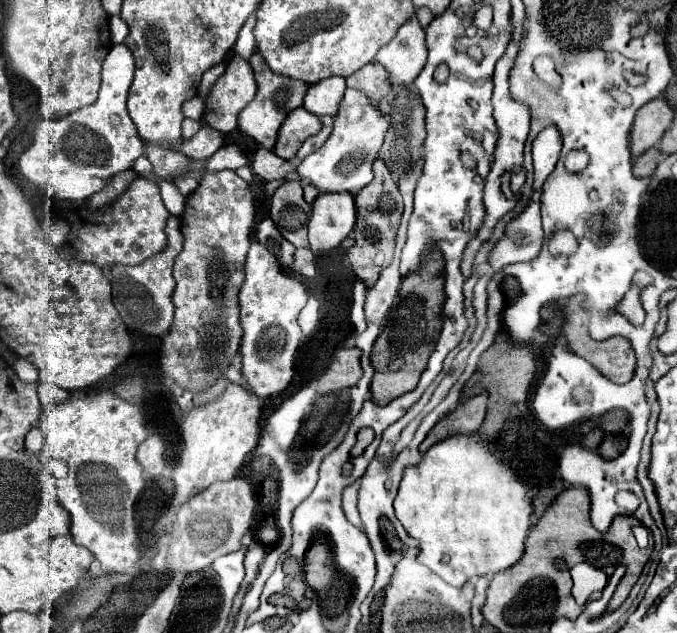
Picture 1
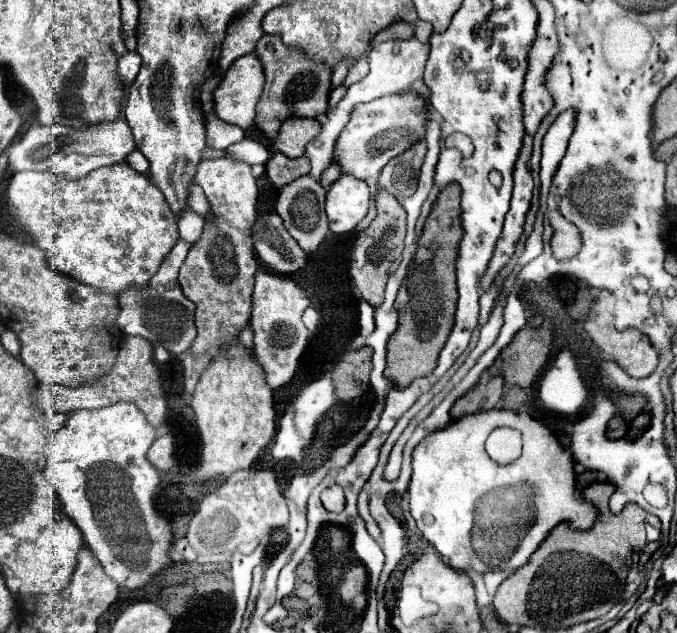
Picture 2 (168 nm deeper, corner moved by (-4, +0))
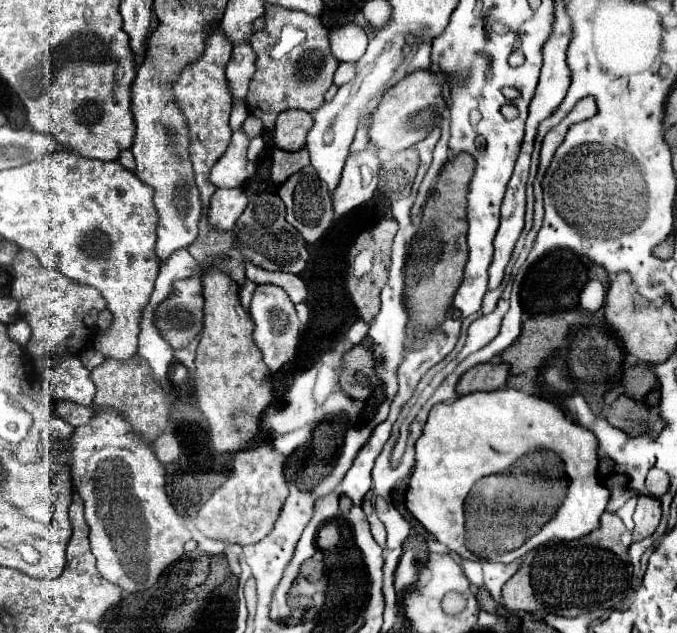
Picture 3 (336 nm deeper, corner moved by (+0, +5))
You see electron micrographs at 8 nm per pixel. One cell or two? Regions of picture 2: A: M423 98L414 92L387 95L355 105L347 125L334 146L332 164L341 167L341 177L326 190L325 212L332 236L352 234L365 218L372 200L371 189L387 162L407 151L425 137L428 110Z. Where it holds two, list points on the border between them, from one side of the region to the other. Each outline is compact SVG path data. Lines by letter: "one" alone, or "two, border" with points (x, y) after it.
A: two, border (342, 176), (346, 174), (358, 178), (369, 186)

